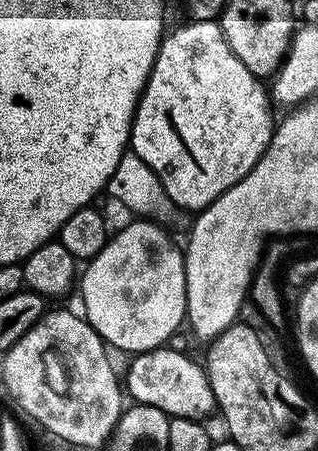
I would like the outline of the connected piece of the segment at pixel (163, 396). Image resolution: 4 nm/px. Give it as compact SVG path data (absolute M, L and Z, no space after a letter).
M172 346L154 348L152 352L140 352L130 357L131 365L125 376L125 392L136 404L157 406L167 416L180 416L190 420L207 418L216 411L215 395L207 381L207 374L202 363L190 360L183 352Z

